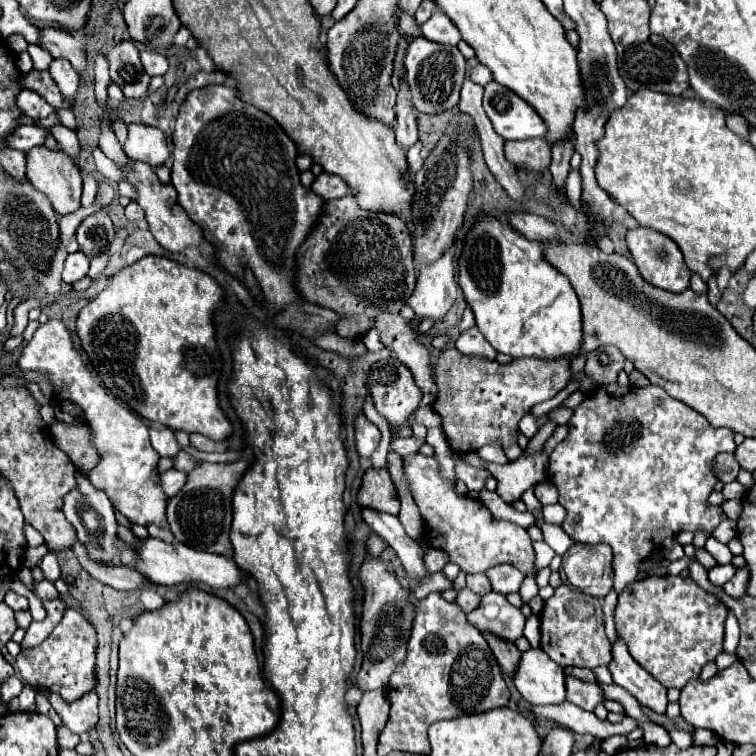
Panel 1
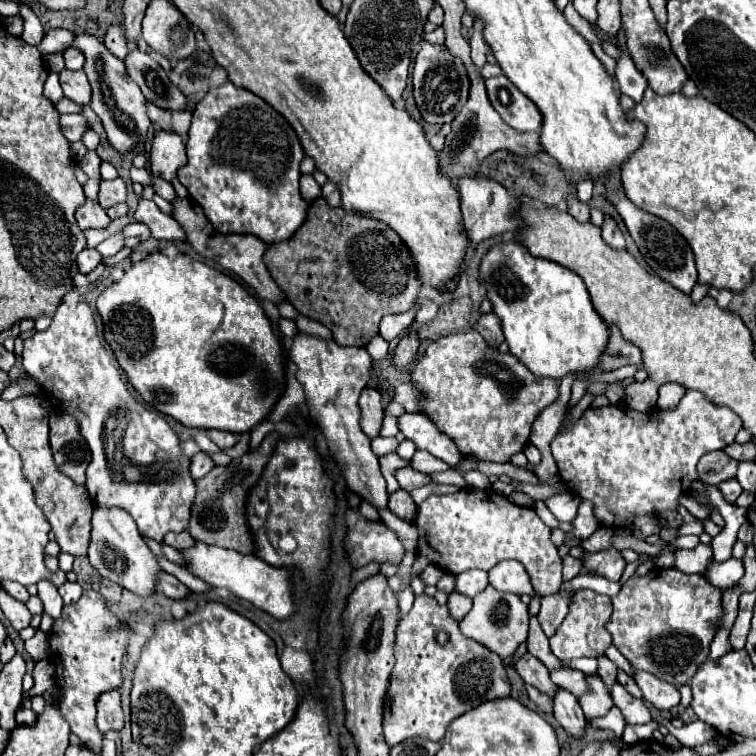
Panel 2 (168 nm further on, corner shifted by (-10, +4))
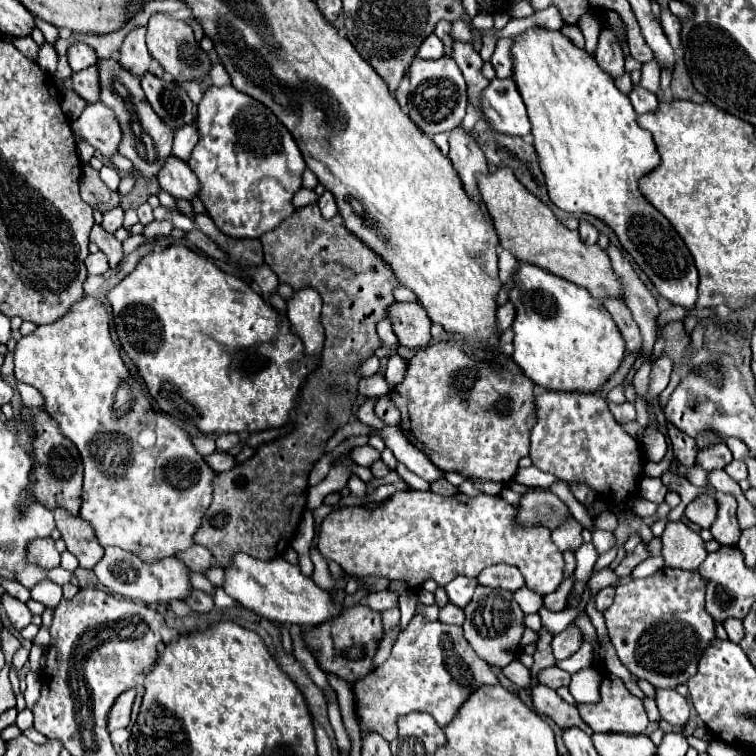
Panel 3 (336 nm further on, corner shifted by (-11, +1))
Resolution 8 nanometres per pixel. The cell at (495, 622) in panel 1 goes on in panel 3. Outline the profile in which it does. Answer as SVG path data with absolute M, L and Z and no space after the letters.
M479 585L475 589L473 599L467 603L463 611L465 611L465 623L463 623L465 639L469 641L473 651L489 665L497 665L497 667L509 665L517 657L519 641L525 631L525 625L523 625L525 613L519 609L517 601L513 599L513 593L505 589Z

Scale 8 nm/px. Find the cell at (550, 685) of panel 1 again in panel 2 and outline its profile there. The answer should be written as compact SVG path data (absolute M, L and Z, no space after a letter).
M556 688L556 694L554 694L554 716L566 728L568 734L572 734L572 736L582 736L584 734L586 720L584 720L582 708L578 704L578 698L574 694L570 694L568 690Z

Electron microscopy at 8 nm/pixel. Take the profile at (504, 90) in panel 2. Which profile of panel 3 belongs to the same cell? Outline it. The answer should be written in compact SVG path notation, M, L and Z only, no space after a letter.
M493 79L487 89L481 91L479 105L491 131L519 137L531 133L523 99L511 79Z

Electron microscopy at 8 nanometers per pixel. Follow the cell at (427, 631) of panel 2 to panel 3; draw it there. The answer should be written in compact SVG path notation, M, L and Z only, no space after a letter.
M415 615L407 629L399 633L389 659L373 669L363 679L355 681L355 713L361 733L379 733L385 741L397 737L395 719L413 711L423 711L435 717L445 727L463 701L479 685L497 685L497 677L491 667L481 661L467 645L463 629L459 625L445 625L441 621L427 621L423 615Z

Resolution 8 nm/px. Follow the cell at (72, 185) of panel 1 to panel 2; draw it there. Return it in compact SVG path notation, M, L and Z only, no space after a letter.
M86 200L76 210L76 220L78 220L78 226L82 230L84 228L106 228L110 224L110 218L108 218L106 210L96 200Z

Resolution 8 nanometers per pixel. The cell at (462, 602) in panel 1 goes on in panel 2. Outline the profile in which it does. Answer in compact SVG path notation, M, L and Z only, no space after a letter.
M452 592L450 598L448 598L448 608L450 608L450 614L456 618L456 620L462 620L468 610L472 606L472 598L468 598L466 594L460 594L460 592Z

